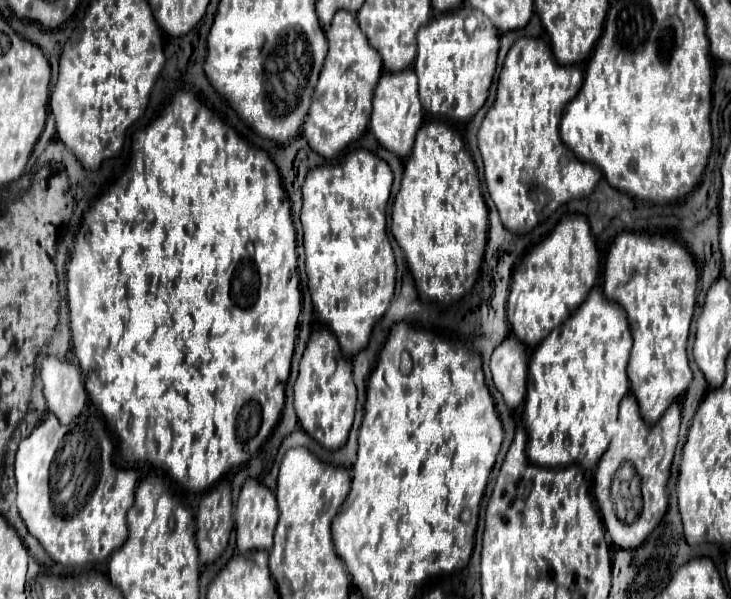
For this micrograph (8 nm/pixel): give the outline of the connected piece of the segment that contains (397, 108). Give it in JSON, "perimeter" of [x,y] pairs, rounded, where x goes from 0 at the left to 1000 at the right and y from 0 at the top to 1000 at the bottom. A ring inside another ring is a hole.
{"perimeter":[[[550,117],[542,124],[525,120],[514,150],[512,150],[512,167],[509,167],[509,197],[506,197],[506,217],[514,227],[514,234],[536,257],[544,264],[558,264],[561,250],[566,244],[569,220],[577,210],[577,174],[572,167],[572,137],[566,130],[566,117]]]}

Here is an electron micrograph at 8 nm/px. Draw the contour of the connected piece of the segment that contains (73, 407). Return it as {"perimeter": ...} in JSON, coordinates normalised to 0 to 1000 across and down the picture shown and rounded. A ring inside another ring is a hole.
{"perimeter":[[[60,598],[57,601],[57,638],[66,688],[74,691],[82,708],[104,701],[118,678],[118,648],[112,644],[112,624],[98,601]]]}

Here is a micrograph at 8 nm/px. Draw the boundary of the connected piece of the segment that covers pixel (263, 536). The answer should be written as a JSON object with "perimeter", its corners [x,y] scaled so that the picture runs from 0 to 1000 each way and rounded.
{"perimeter":[[[339,798],[331,811],[326,841],[323,841],[323,915],[326,922],[339,922],[339,918],[369,918],[372,912],[372,895],[378,885],[380,871],[380,845],[378,845],[378,828],[350,798]]]}

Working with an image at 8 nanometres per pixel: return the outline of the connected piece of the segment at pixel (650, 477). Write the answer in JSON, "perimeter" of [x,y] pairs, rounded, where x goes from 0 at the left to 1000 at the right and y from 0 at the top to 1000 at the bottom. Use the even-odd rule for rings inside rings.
{"perimeter":[[[859,658],[848,671],[845,711],[848,715],[837,731],[832,755],[826,755],[821,765],[813,791],[813,835],[837,908],[851,918],[865,918],[884,905],[889,888],[903,875],[914,851],[911,811],[927,738],[930,674],[922,671],[903,698],[903,705],[889,711],[878,701],[867,661]],[[867,805],[873,805],[873,851],[867,851]]]}

